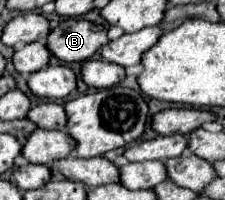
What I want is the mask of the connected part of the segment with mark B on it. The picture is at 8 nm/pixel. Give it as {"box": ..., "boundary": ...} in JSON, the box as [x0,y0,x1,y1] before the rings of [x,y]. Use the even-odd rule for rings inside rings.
{"box":[48,18,108,62],"boundary":[[[66,18],[48,34],[48,48],[62,62],[86,62],[108,44],[108,28],[82,20]]]}

